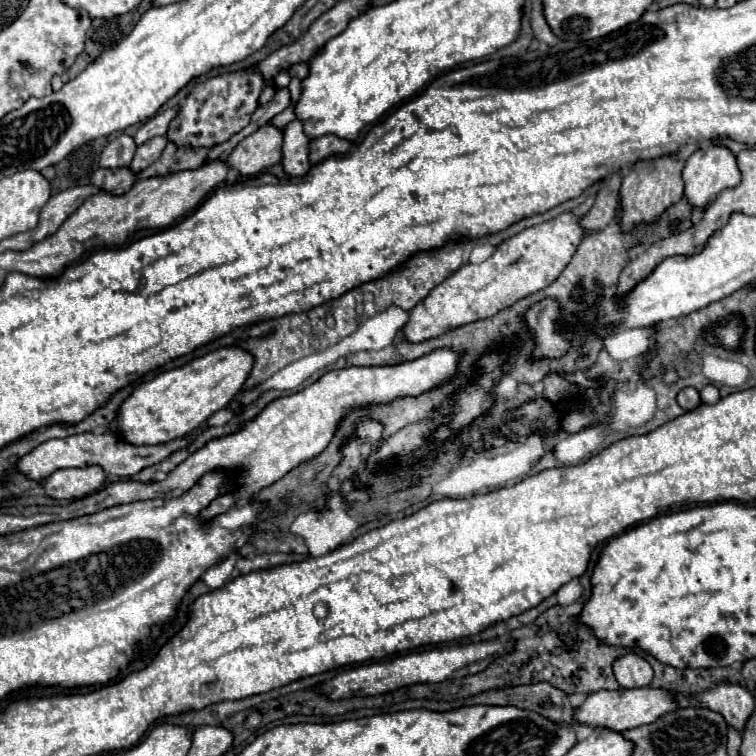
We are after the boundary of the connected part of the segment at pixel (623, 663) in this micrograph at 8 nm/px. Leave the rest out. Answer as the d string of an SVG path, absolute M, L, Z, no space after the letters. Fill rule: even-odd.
M628 652L616 658L614 676L622 688L642 688L652 682L654 672L642 656L638 656L636 652Z

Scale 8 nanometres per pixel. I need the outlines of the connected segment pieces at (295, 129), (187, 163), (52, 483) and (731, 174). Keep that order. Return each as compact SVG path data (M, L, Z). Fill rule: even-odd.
M294 120L284 130L282 142L282 166L288 176L304 176L310 170L308 162L310 140L302 130L302 122Z
M168 142L162 156L152 166L142 170L136 176L136 180L140 182L146 178L154 178L154 176L166 176L166 174L174 174L174 172L182 172L182 170L196 170L204 164L206 154L208 154L208 148L190 150L190 148L178 148L176 144Z
M86 466L86 468L68 468L56 470L44 482L44 490L50 498L56 500L76 500L96 492L106 480L106 472L100 466Z
M712 144L712 146L698 148L686 160L686 166L682 170L682 178L684 178L684 198L688 200L688 204L692 208L704 208L704 206L712 204L722 190L734 188L740 184L740 170L736 166L736 156L728 148Z

